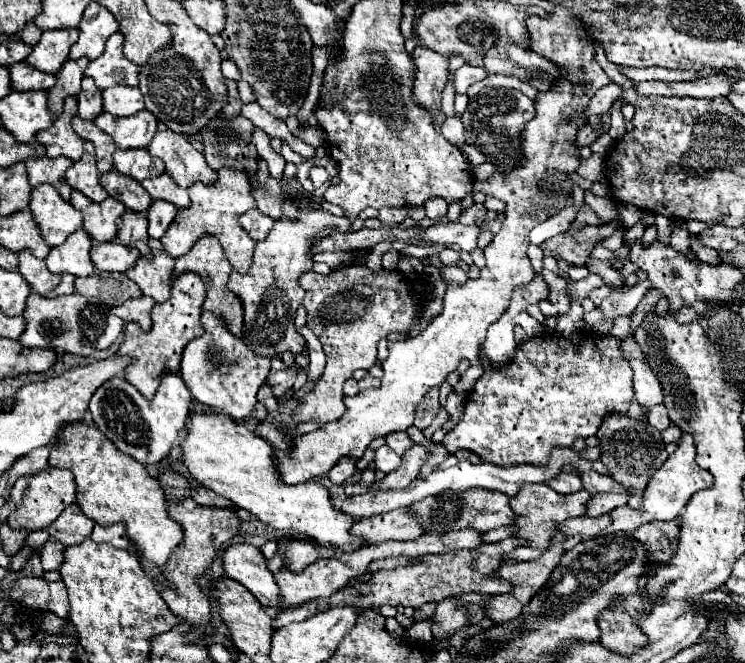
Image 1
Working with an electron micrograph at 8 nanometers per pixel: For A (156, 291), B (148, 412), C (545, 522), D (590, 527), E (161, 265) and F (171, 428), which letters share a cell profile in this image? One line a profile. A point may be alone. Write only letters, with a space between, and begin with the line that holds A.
A E
B F
C
D

